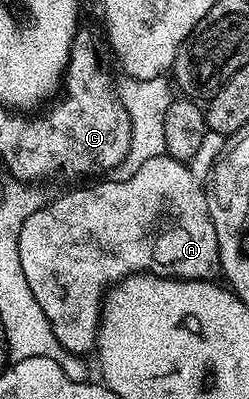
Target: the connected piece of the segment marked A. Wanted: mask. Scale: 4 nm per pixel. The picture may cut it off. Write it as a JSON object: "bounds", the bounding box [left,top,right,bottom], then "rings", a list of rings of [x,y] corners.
{"bounds":[18,154,220,355],"rings":[[[159,154],[154,156],[154,160],[146,160],[146,164],[142,164],[142,168],[138,168],[138,172],[134,172],[134,176],[130,176],[126,180],[117,182],[109,180],[109,182],[100,182],[104,180],[96,180],[93,186],[80,186],[77,190],[72,190],[69,194],[64,194],[61,198],[49,201],[41,210],[34,212],[24,221],[22,228],[18,232],[18,260],[22,264],[22,272],[26,276],[26,284],[30,288],[30,292],[34,292],[34,300],[38,300],[38,308],[42,308],[42,312],[46,312],[46,320],[50,320],[50,328],[54,332],[54,336],[58,340],[58,344],[62,344],[62,348],[70,354],[87,355],[96,345],[96,334],[101,328],[100,315],[104,304],[104,297],[108,293],[110,287],[121,282],[122,279],[130,274],[138,274],[141,272],[151,272],[169,278],[194,278],[197,280],[208,280],[213,277],[212,273],[220,270],[220,249],[218,248],[218,236],[214,232],[214,224],[210,220],[210,212],[208,211],[208,196],[202,182],[192,175],[191,165],[179,162],[176,158],[171,158],[168,154]]]}

